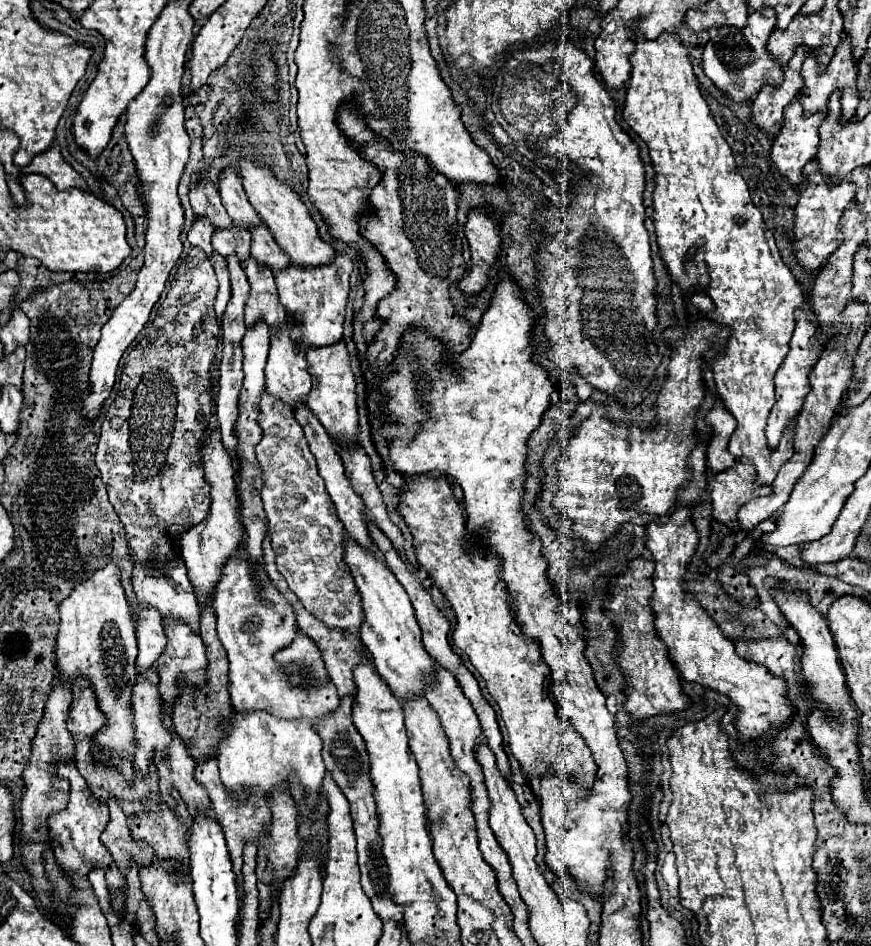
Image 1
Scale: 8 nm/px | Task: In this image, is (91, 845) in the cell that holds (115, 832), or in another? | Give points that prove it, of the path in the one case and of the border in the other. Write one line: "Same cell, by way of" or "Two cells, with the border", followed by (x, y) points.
Two cells, with the border (106, 803), (110, 812), (110, 818), (108, 826), (105, 826), (100, 839), (105, 848), (111, 853), (117, 868), (125, 877)

